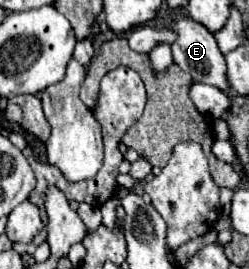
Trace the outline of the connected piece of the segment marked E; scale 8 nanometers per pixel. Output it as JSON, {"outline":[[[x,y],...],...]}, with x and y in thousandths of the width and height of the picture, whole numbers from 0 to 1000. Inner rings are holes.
{"outline":[[[767,67],[703,74],[695,104],[719,126],[719,141],[687,171],[703,238],[727,260],[743,260],[783,305],[847,312],[847,320],[863,320],[863,327],[880,327],[896,342],[920,342],[920,312],[912,312],[912,230],[904,230],[896,193],[880,193],[880,164],[871,164],[863,134],[823,97],[807,97],[799,82],[775,82]]]}

